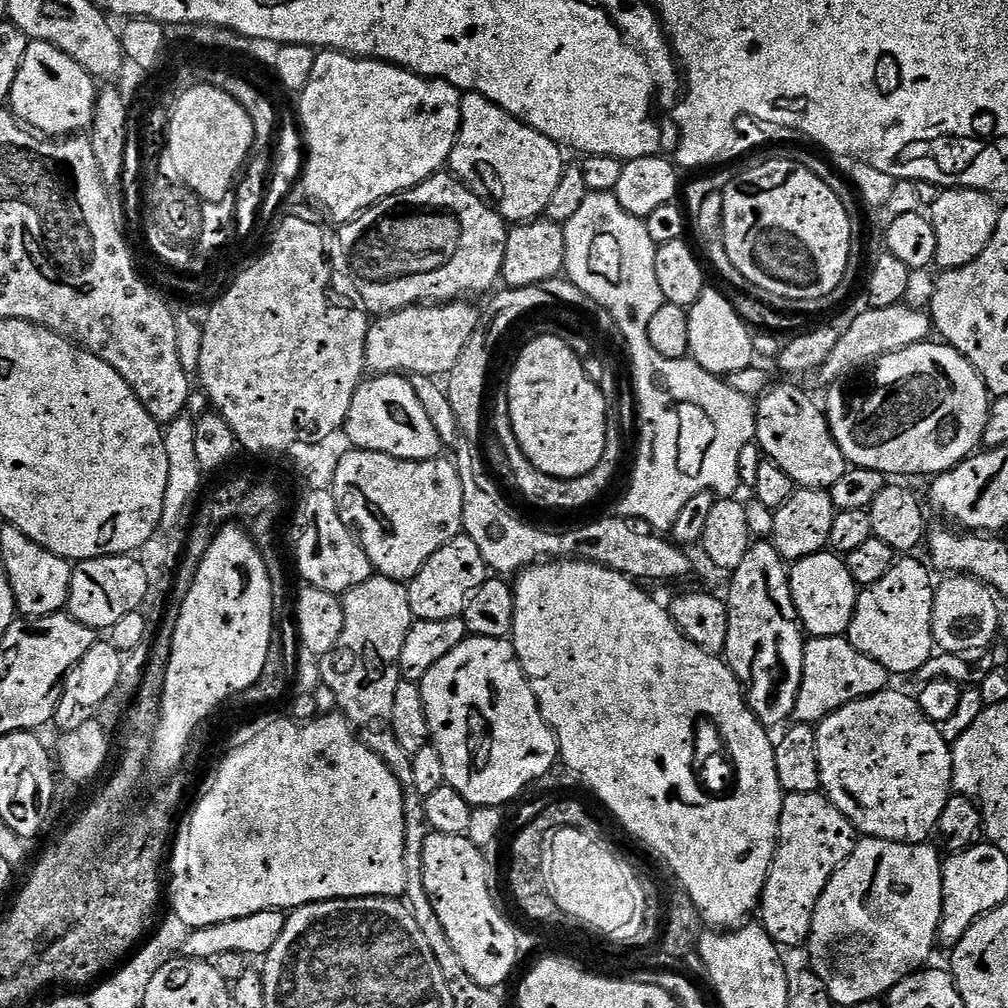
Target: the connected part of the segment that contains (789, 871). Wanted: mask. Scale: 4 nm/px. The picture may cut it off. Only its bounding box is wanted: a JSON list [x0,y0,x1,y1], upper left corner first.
[758,792,857,949]

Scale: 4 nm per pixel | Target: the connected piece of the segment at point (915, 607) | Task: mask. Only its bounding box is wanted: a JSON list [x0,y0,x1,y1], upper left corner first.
[846,558,934,677]

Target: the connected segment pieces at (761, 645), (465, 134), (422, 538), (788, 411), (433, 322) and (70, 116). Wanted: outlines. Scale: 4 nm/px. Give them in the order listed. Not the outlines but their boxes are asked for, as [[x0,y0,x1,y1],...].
[[723,538,805,726],[448,92,566,225],[330,450,462,581],[756,384,850,489],[364,302,478,378],[10,40,97,138]]

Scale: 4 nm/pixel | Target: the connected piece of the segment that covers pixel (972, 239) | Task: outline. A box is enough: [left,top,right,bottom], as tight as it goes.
[930,188,1001,269]

